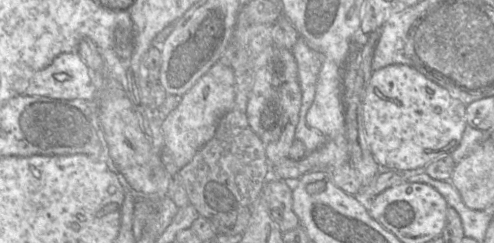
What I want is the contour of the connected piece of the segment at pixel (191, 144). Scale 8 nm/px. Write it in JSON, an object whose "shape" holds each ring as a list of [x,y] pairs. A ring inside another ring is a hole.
{"shape":[[[217,62],[182,96],[178,106],[163,117],[164,149],[171,155],[178,169],[189,163],[196,152],[214,136],[218,122],[231,109],[234,99],[233,69]]]}

